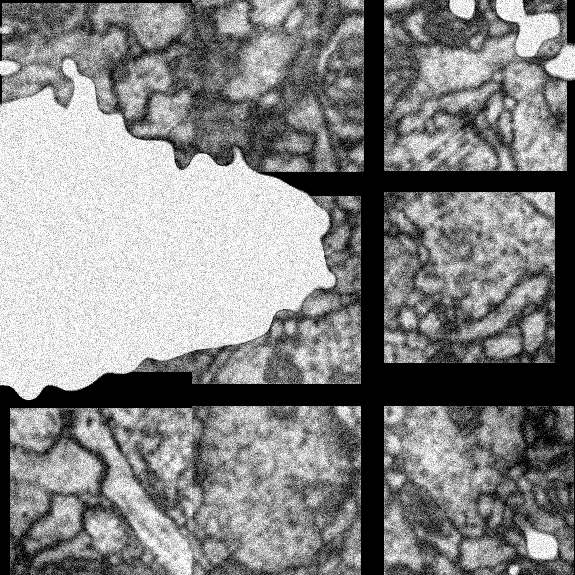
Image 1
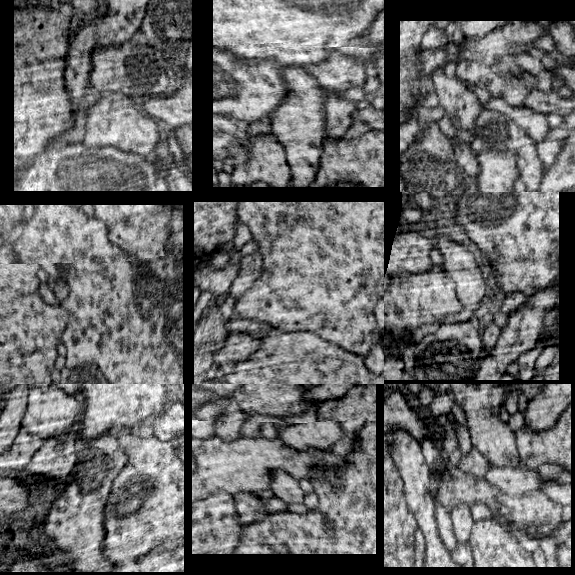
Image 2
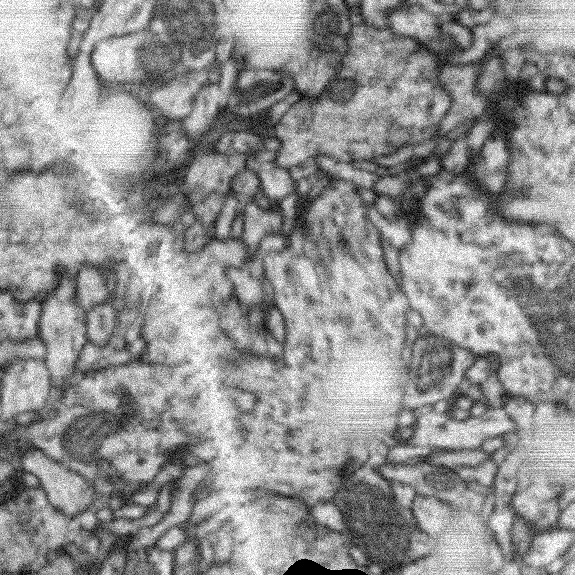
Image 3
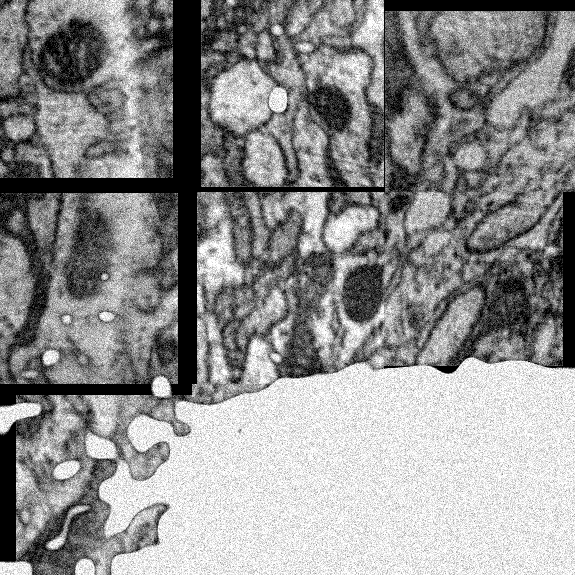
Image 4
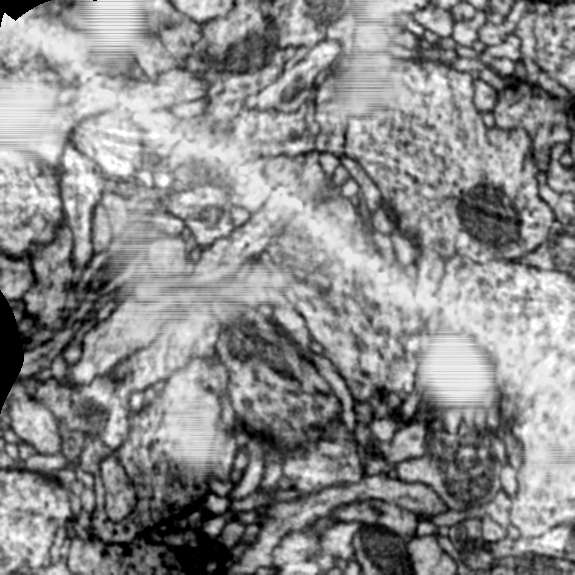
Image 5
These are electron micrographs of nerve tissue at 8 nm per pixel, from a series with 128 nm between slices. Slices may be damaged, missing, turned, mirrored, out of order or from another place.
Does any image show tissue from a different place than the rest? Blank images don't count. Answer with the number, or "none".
4

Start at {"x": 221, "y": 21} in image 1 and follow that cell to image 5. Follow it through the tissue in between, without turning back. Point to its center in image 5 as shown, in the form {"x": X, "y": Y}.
{"x": 177, "y": 86}

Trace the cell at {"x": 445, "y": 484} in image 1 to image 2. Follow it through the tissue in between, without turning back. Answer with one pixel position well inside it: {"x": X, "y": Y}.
{"x": 481, "y": 62}

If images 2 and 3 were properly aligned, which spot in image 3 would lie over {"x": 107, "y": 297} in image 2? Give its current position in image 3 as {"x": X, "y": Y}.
{"x": 474, "y": 261}

